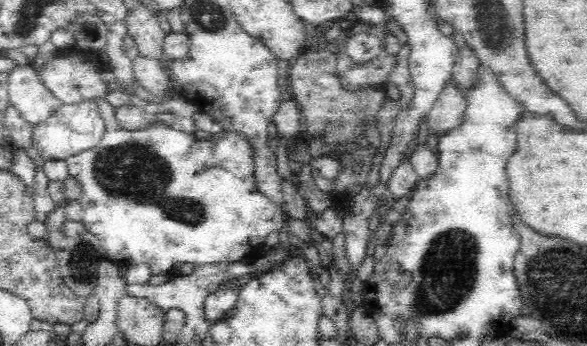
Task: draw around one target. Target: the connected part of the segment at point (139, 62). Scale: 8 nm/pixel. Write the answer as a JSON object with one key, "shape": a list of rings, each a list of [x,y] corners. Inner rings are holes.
{"shape":[[[139,55],[132,59],[138,83],[152,95],[163,96],[171,84],[169,72],[163,69],[160,59]]]}

